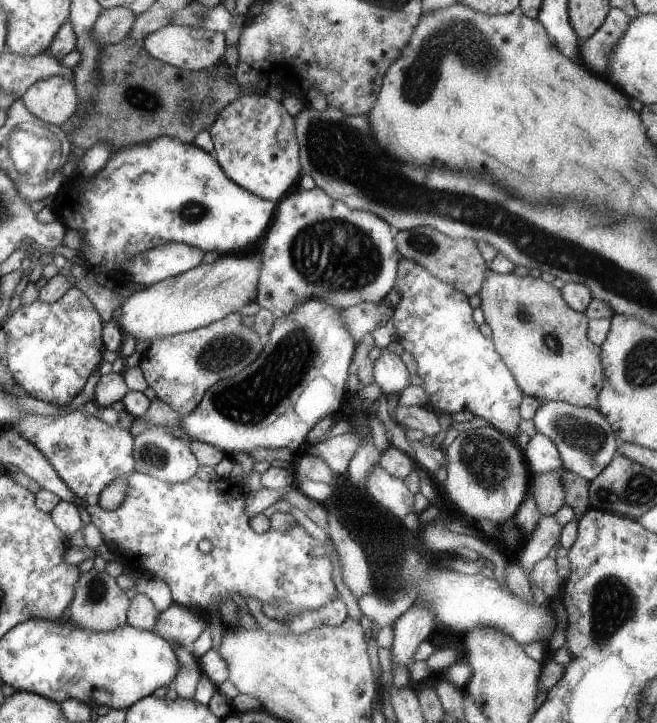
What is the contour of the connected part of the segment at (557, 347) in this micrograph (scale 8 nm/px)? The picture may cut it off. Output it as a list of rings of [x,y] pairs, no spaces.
[[[489,270],[487,272],[487,280],[484,283],[483,290],[478,292],[480,296],[482,312],[484,313],[485,323],[492,329],[492,341],[496,344],[500,357],[511,368],[511,372],[515,374],[516,381],[519,388],[523,390],[523,395],[528,395],[536,398],[542,405],[551,401],[566,402],[578,407],[589,407],[596,409],[596,404],[599,404],[598,397],[603,391],[603,385],[606,383],[606,370],[603,364],[603,350],[595,346],[587,336],[588,318],[586,313],[576,312],[570,305],[563,299],[563,294],[558,288],[554,288],[552,283],[544,282],[541,277],[533,278],[532,276],[516,276],[514,273],[499,274]]]

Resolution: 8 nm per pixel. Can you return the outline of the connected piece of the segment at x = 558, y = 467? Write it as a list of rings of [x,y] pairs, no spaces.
[[[536,433],[528,446],[524,448],[528,465],[531,466],[532,473],[548,474],[548,472],[563,472],[563,458],[560,457],[559,449],[550,437],[541,433]]]

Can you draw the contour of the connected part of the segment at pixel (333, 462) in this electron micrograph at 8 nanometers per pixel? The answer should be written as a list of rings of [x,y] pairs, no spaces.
[[[353,431],[328,438],[324,442],[306,446],[302,453],[320,456],[330,466],[330,470],[336,476],[339,476],[345,475],[347,472],[350,460],[352,460],[354,452],[359,451],[360,444],[362,444],[362,438]]]

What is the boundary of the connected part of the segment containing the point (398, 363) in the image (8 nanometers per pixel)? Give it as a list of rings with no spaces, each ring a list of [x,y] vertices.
[[[386,348],[381,349],[380,358],[373,363],[374,382],[383,394],[398,396],[410,385],[410,374],[406,364],[396,353]]]

